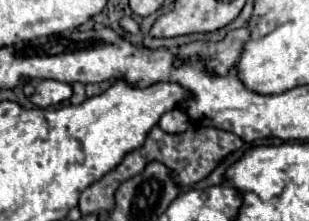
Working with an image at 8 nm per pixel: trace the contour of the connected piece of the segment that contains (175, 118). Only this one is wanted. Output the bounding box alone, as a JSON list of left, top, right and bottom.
[158,107,190,133]

